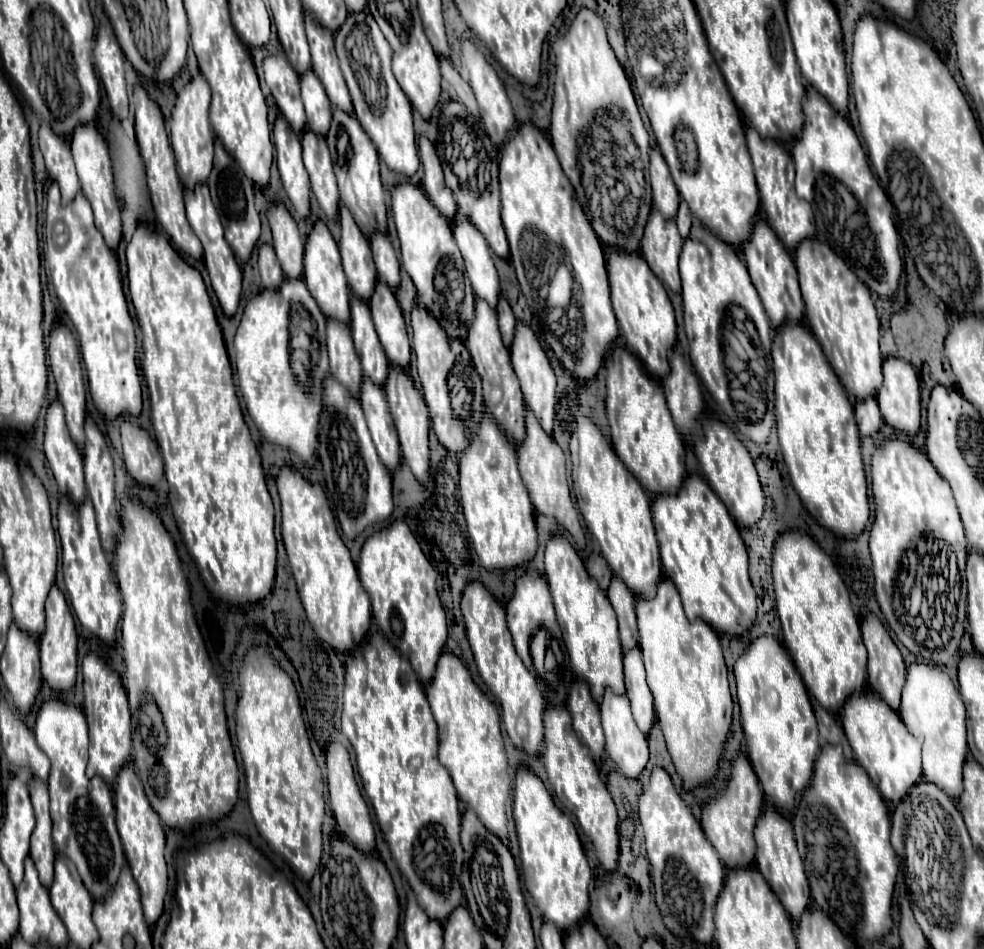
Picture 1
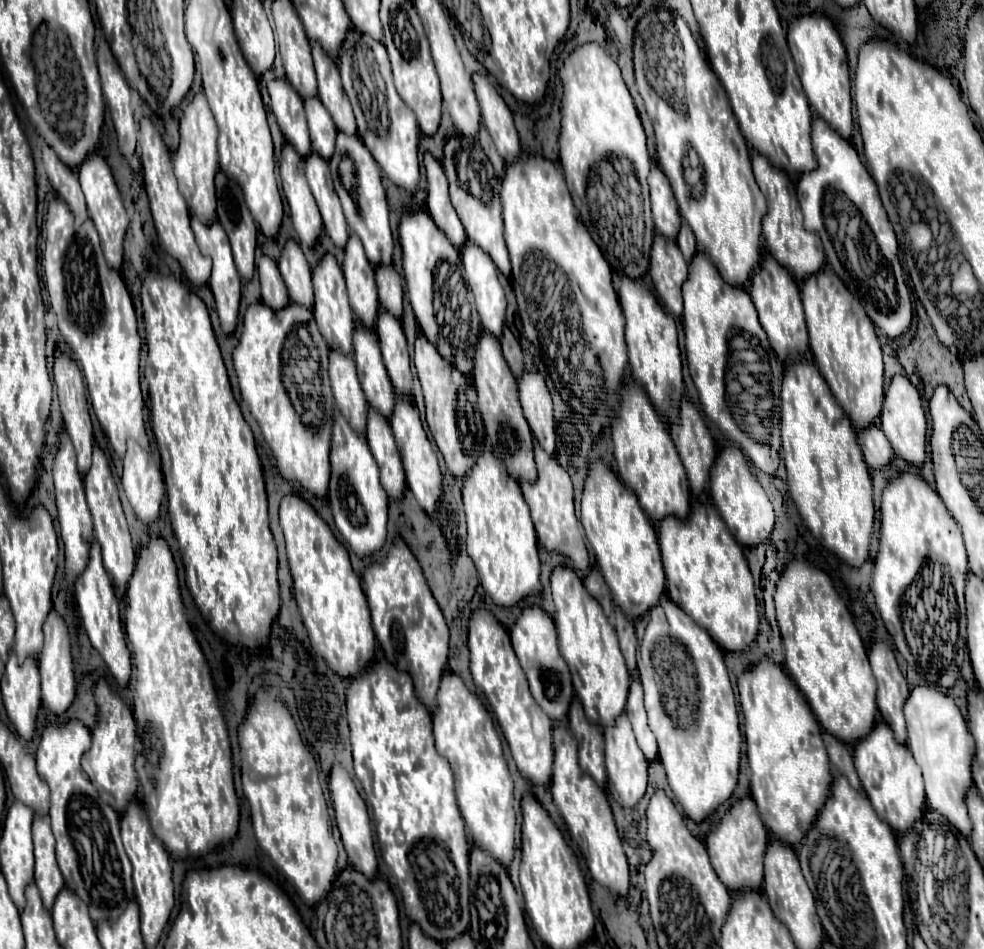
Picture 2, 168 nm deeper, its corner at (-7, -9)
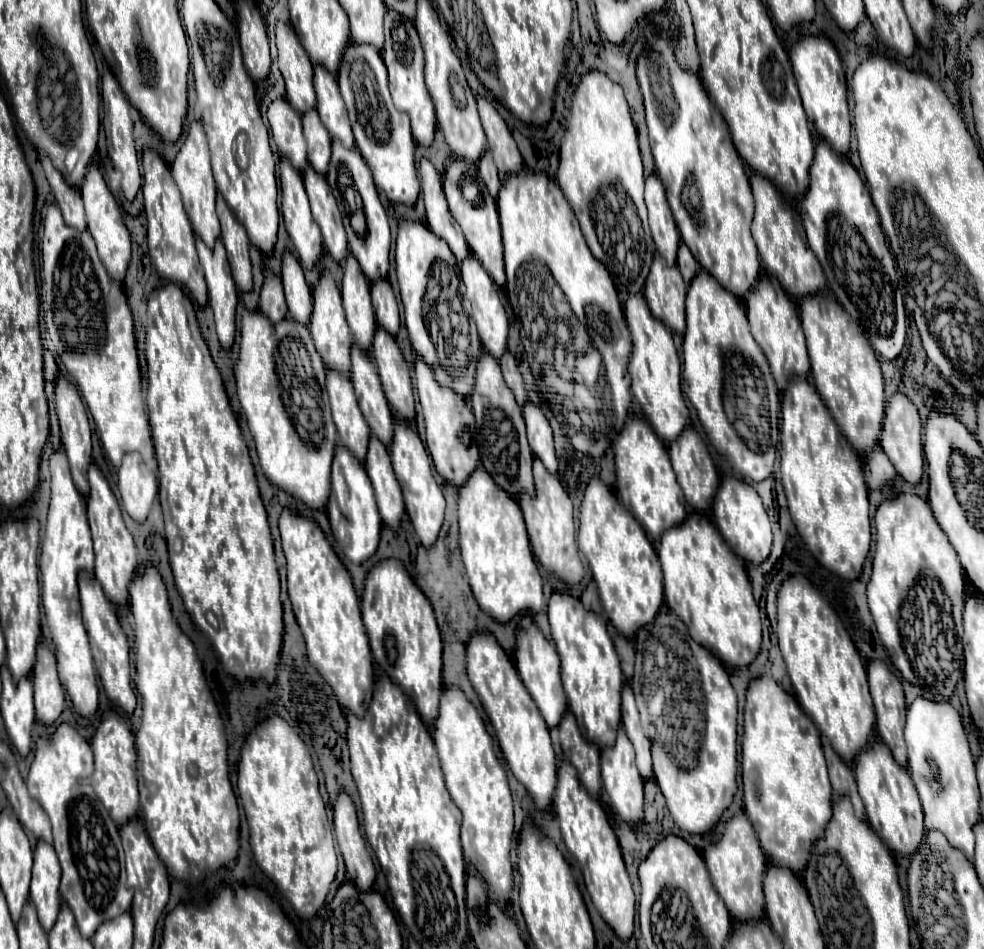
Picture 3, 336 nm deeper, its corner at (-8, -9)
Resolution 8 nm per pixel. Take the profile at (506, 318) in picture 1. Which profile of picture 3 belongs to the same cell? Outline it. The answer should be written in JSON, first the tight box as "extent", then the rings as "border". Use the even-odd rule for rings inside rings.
{"extent":[500,352,526,406],"border":[[[506,352],[502,358],[500,358],[500,368],[502,368],[502,374],[504,374],[504,380],[508,384],[508,388],[512,390],[518,406],[524,406],[526,404],[526,390],[524,390],[524,382],[522,382],[522,376],[518,372],[518,366],[516,366],[516,360],[510,352]]]}

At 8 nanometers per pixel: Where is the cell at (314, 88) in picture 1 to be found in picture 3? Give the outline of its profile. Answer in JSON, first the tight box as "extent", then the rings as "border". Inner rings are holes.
{"extent":[302,110,330,174],"border":[[[310,110],[302,114],[302,128],[304,128],[304,138],[306,138],[306,148],[308,148],[308,164],[318,172],[326,174],[330,166],[330,134],[320,122],[320,116],[316,110]]]}

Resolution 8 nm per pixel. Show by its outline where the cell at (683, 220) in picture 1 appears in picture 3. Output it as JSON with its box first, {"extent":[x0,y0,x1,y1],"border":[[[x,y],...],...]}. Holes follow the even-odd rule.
{"extent":[678,244,698,284],"border":[[[680,244],[680,250],[678,250],[678,270],[686,284],[690,284],[690,280],[696,276],[696,270],[698,270],[698,264],[686,244]]]}

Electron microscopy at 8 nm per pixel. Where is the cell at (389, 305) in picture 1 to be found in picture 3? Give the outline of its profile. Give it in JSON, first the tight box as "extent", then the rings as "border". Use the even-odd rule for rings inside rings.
{"extent":[372,328,414,422],"border":[[[378,328],[372,344],[372,358],[378,366],[378,376],[386,394],[386,400],[400,420],[410,422],[414,418],[414,396],[406,360],[394,340],[384,328]]]}

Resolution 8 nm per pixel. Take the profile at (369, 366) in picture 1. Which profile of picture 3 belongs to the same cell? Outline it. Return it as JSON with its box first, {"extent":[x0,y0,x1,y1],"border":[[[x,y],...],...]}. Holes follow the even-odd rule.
{"extent":[350,344,394,446],"border":[[[356,344],[352,346],[352,372],[350,380],[358,398],[358,406],[368,422],[370,434],[376,436],[384,446],[390,446],[394,434],[394,416],[384,398],[376,364]]]}

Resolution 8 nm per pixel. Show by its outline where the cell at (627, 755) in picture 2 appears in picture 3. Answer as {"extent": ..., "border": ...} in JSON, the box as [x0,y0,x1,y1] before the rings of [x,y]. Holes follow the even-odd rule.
{"extent":[600,730,644,826],"border":[[[618,730],[616,736],[616,744],[612,748],[604,748],[602,750],[602,758],[600,758],[600,774],[602,774],[602,784],[604,790],[610,798],[610,806],[612,810],[618,814],[618,818],[622,818],[628,826],[636,826],[638,820],[642,818],[642,798],[644,798],[644,780],[638,774],[636,768],[636,760],[634,760],[634,748],[632,742],[628,740],[628,736],[624,734],[624,730]]]}

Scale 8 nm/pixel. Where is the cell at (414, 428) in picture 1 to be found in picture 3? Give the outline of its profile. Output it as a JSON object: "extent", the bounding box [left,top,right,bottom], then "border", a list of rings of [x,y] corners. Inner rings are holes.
{"extent":[390,420,446,548],"border":[[[400,420],[396,422],[396,428],[394,428],[394,440],[392,440],[392,446],[390,446],[390,458],[392,458],[394,474],[396,474],[396,478],[400,482],[400,488],[402,488],[402,496],[404,496],[408,518],[410,518],[410,522],[412,522],[412,526],[414,526],[420,542],[422,542],[422,546],[430,548],[436,542],[438,532],[442,528],[446,502],[444,502],[440,486],[434,480],[432,460],[426,454],[426,448],[424,448],[420,436],[416,434],[416,430],[412,430],[408,424],[404,424]]]}

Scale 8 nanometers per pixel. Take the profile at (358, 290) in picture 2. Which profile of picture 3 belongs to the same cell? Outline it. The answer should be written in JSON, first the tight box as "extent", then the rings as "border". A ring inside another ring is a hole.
{"extent":[340,254,376,352],"border":[[[350,254],[344,262],[344,278],[340,286],[342,304],[346,312],[346,322],[354,336],[354,342],[364,350],[370,352],[372,338],[376,332],[376,316],[370,302],[370,284],[364,278],[356,258]]]}

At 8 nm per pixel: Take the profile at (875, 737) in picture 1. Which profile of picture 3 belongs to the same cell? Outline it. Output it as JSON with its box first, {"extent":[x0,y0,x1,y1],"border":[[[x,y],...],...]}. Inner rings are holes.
{"extent":[856,740,924,856],"border":[[[878,740],[860,752],[856,760],[856,782],[870,828],[882,838],[892,854],[912,856],[924,840],[924,814],[908,770],[894,762],[884,742]]]}

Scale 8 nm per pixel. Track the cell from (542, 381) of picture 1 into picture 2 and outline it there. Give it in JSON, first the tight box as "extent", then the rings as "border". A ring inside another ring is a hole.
{"extent":[519,370,555,454],"border":[[[527,370],[519,378],[519,398],[533,436],[547,454],[555,454],[553,400],[545,376],[539,370]]]}

